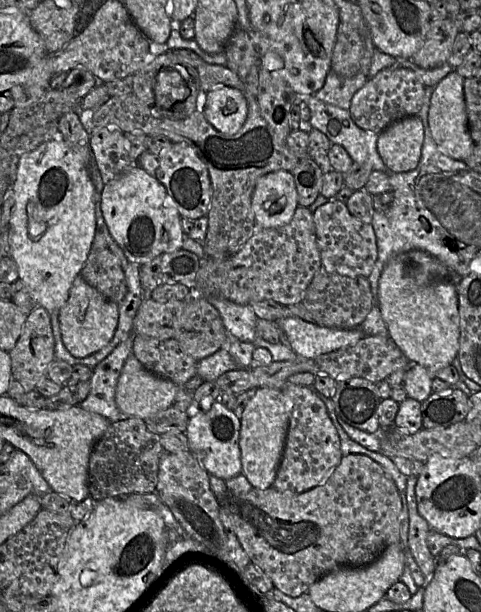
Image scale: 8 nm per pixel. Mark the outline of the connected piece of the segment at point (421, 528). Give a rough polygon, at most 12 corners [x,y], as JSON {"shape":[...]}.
{"shape":[[417,476],[407,479],[408,546],[425,576],[426,588],[436,568],[427,537],[428,522],[419,514]]}

